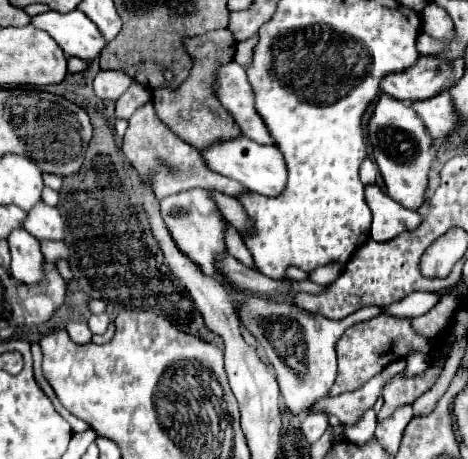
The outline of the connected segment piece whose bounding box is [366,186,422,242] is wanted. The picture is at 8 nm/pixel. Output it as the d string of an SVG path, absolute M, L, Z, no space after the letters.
M380 186L366 188L366 202L374 214L370 236L376 242L388 242L406 230L416 230L422 222L418 212L412 212L388 198Z

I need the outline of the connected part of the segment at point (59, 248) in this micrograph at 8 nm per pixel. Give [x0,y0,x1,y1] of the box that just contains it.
[40,240,70,266]

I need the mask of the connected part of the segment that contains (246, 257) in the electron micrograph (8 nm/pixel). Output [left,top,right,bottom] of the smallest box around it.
[226,224,254,268]

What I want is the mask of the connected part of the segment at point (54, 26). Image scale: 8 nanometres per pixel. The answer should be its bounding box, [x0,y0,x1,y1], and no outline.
[32,10,108,62]

